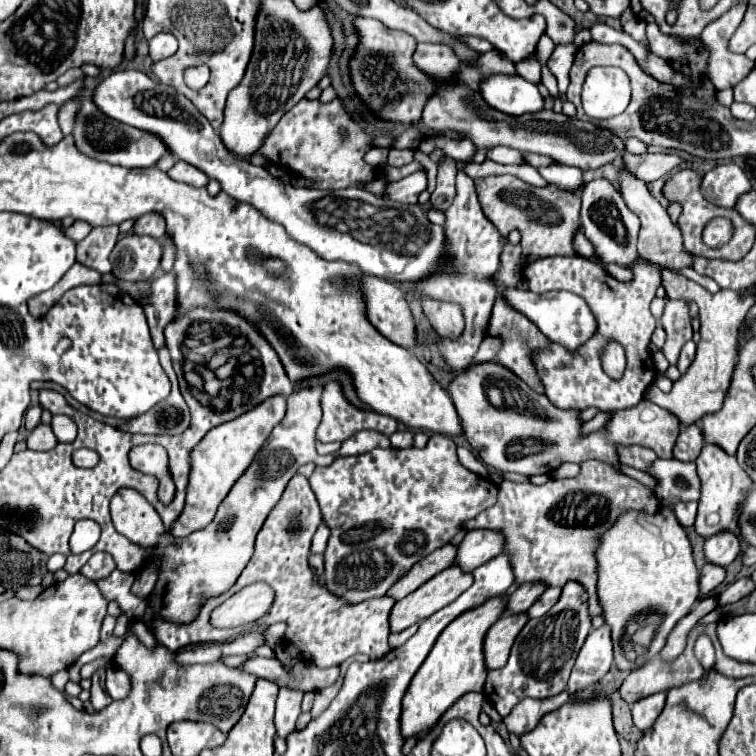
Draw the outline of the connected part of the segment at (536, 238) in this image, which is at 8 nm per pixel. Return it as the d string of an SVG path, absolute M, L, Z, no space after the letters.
M515 175L475 179L475 187L485 217L497 227L497 231L501 231L501 235L509 233L511 229L519 229L523 257L527 261L549 255L581 257L573 247L575 233L579 231L581 207L581 197L577 193L573 195L573 191L563 191L555 185L533 187Z

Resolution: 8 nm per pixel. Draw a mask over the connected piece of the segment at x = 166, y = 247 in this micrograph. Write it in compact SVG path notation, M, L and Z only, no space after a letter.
M163 235L163 237L161 237L161 241L163 241L161 271L163 271L163 273L169 273L169 271L173 269L173 263L175 263L175 245L173 245L173 241L171 241L167 235Z

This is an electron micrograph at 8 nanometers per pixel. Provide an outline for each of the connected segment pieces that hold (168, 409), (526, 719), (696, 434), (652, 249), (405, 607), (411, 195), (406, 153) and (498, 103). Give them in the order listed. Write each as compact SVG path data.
M161 349L161 351L159 351L159 361L161 361L161 365L163 365L163 369L165 369L167 377L169 377L169 379L171 379L171 383L173 383L173 389L171 389L169 399L165 399L165 403L157 403L157 407L153 407L153 411L147 411L145 415L141 415L141 417L137 417L137 419L129 419L129 421L121 421L121 423L119 423L117 418L107 417L97 412L93 412L86 406L80 404L65 388L61 385L57 385L57 383L54 383L53 381L33 381L33 383L31 383L31 389L38 389L38 391L42 389L57 389L57 391L61 391L61 393L63 393L63 396L69 405L78 411L89 415L102 423L107 423L117 428L121 427L121 431L129 431L129 433L153 433L153 435L181 435L181 433L185 433L185 431L189 429L189 425L191 425L189 407L187 407L187 403L185 403L185 399L183 399L183 395L181 395L181 391L179 391L179 385L177 385L177 375L175 375L175 371L173 371L173 367L171 367L171 357L169 357L169 351L167 351L167 349Z
M563 691L561 695L549 697L549 699L523 699L521 703L517 703L517 707L513 707L513 711L503 719L505 727L509 733L513 735L525 735L527 731L533 731L539 721L543 719L543 715L553 713L561 707L561 703L565 703L565 699L569 699L569 695Z
M697 423L687 425L687 427L681 429L681 435L677 437L675 459L679 459L679 461L695 461L703 445L705 445L705 439L703 439L703 433L701 433L701 427Z
M625 167L617 169L617 181L619 181L619 191L621 191L623 201L641 219L641 231L639 231L639 237L637 237L637 253L641 257L653 261L653 263L659 263L661 267L669 267L669 269L689 267L689 253L683 247L679 227L675 223L671 223L665 207L657 199L651 197L645 181L641 181L633 173L625 171Z
M451 565L423 583L419 589L409 593L405 599L397 601L389 623L391 631L403 631L427 617L431 617L441 607L449 605L457 595L461 595L473 583L473 575L465 573L461 567Z
M417 171L417 173L411 173L409 177L405 177L401 181L391 183L387 189L387 197L397 199L401 203L417 203L419 193L425 189L427 189L427 173Z
M391 149L389 151L389 165L407 165L413 161L413 151L411 149Z
M489 75L481 79L483 99L497 111L507 115L533 113L543 109L543 97L537 87L517 75Z

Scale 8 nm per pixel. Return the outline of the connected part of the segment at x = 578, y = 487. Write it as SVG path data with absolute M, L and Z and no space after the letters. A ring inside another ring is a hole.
M585 461L581 463L581 473L573 479L549 479L545 485L533 483L515 483L503 481L499 487L499 499L489 511L477 515L465 523L467 529L501 529L505 533L505 551L511 555L513 569L517 575L517 583L527 581L545 581L549 585L565 585L567 581L575 579L589 593L589 615L597 617L603 615L603 607L597 597L597 547L601 545L601 537L605 531L613 527L613 523L625 515L627 511L645 511L649 515L657 515L661 509L659 499L651 489L641 485L639 481L613 471L607 463L599 461Z

